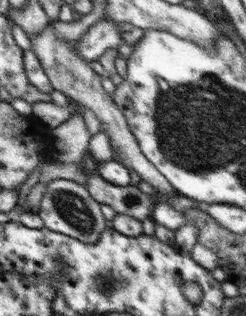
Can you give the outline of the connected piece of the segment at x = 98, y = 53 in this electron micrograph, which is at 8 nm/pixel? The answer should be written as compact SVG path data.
M104 18L90 27L89 31L73 44L75 52L86 62L99 60L109 48L124 51L121 32L118 31L118 22Z

